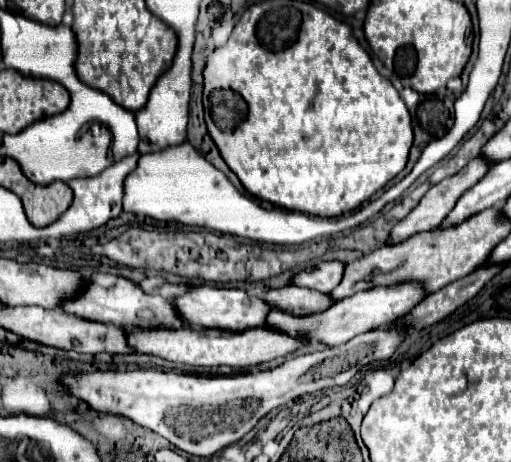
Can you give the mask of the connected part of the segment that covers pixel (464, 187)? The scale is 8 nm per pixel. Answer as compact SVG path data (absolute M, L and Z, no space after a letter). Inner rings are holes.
M476 157L472 159L472 163L468 163L462 171L458 171L456 175L452 177L446 177L442 179L438 185L434 185L424 197L422 201L410 211L408 217L404 217L390 233L388 237L388 245L396 245L396 243L402 243L404 239L416 235L416 233L422 233L422 231L430 231L432 227L438 227L444 217L448 215L448 211L452 211L452 203L456 203L456 199L460 199L460 195L464 195L464 191L468 191L468 187L472 187L472 183L476 183L476 179L480 179L480 175L484 175L484 171L488 171L488 163L484 163L484 159Z

